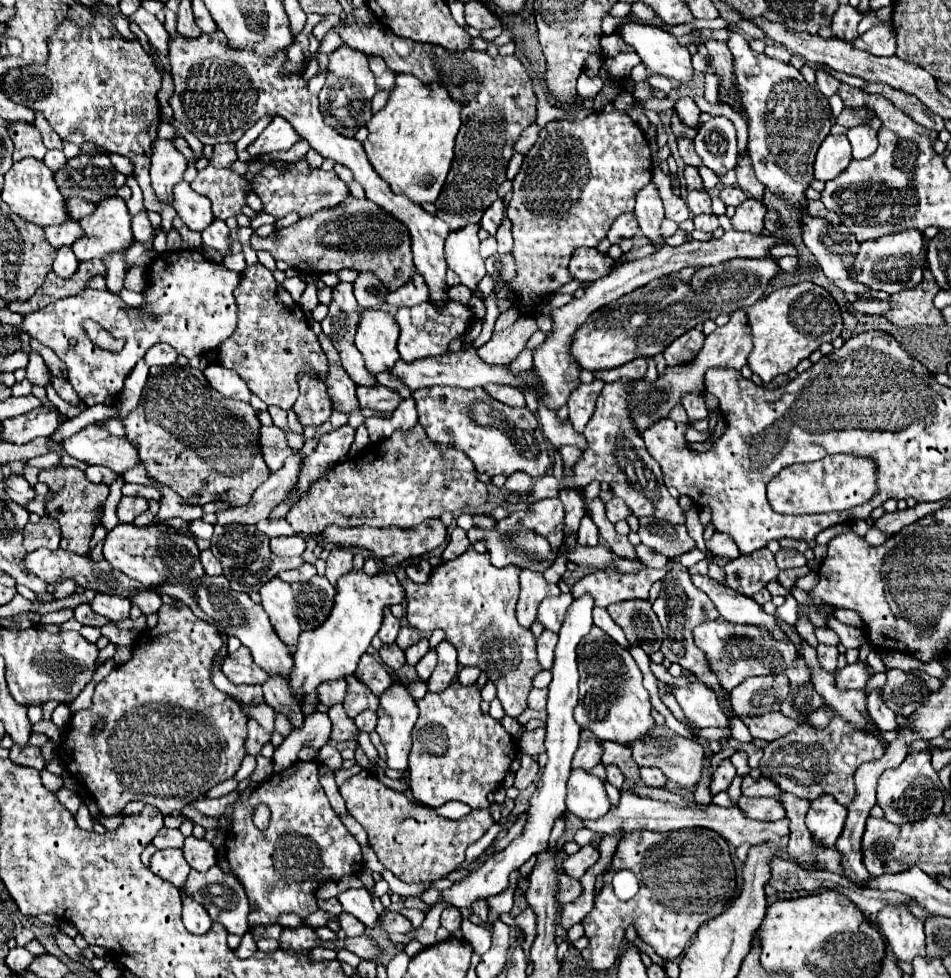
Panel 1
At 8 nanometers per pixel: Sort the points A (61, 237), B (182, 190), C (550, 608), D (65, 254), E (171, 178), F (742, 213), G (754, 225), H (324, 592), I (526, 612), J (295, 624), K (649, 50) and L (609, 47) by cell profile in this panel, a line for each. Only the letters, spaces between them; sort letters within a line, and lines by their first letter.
A
B
C
D
E
F G
H J
I
K
L

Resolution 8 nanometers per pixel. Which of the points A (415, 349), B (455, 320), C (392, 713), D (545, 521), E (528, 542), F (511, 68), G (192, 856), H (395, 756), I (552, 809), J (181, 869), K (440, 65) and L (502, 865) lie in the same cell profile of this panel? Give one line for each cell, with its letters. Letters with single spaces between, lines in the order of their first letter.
A B
C H
D
E
F K
G
I L
J

